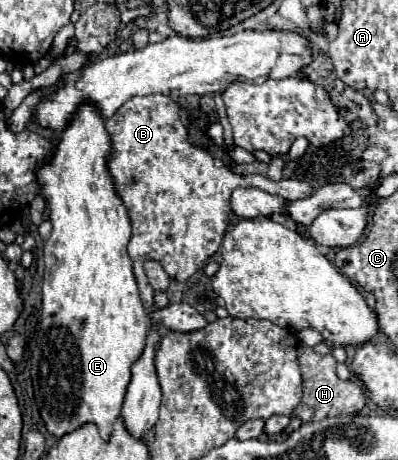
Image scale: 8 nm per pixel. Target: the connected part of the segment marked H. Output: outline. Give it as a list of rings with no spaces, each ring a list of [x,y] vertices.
[[[299,345],[297,351],[299,363],[301,363],[301,375],[303,375],[303,399],[295,407],[293,417],[299,417],[303,423],[309,421],[321,421],[331,415],[357,415],[365,407],[365,391],[355,381],[341,381],[335,373],[337,361],[333,355],[317,355],[313,347]]]

